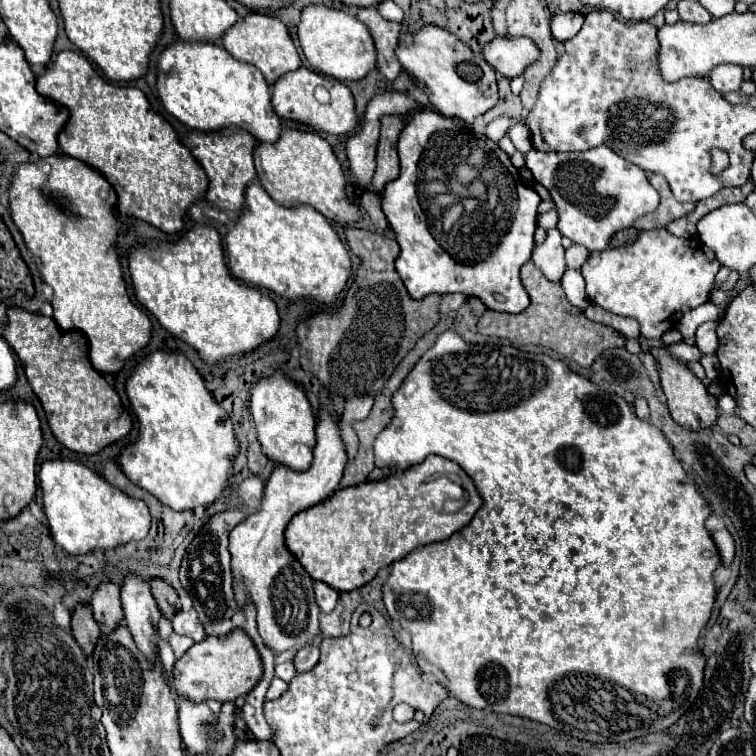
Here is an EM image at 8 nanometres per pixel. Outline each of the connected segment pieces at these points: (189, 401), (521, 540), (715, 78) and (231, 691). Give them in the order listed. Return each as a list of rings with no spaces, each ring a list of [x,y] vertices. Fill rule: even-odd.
[[[153,352],[135,368],[131,378],[127,380],[127,396],[139,420],[139,438],[119,456],[123,474],[133,484],[151,492],[163,506],[169,506],[175,512],[191,512],[197,506],[211,506],[225,500],[229,470],[235,456],[239,454],[239,440],[233,432],[231,418],[213,400],[195,366],[183,354]]]
[[[451,330],[443,332],[407,374],[405,382],[393,396],[393,408],[395,416],[391,424],[375,438],[375,464],[389,466],[395,472],[421,464],[429,454],[439,454],[459,462],[483,500],[483,506],[477,510],[471,524],[443,542],[421,546],[393,562],[391,576],[383,584],[387,612],[391,618],[401,618],[403,628],[409,628],[419,668],[427,674],[435,674],[439,682],[467,706],[523,716],[587,742],[629,742],[673,726],[689,710],[703,686],[705,658],[699,650],[699,634],[711,616],[717,596],[713,572],[721,566],[721,556],[705,528],[705,520],[711,514],[707,500],[697,486],[687,480],[687,472],[675,458],[663,432],[637,418],[621,396],[601,392],[593,382],[575,374],[563,360],[547,354],[523,352],[513,346],[491,348],[467,344]],[[415,596],[427,600],[427,616],[421,616],[421,610],[427,606],[417,606]]]
[[[723,64],[723,66],[715,66],[709,72],[709,82],[715,90],[719,90],[721,94],[725,92],[733,92],[739,90],[741,82],[743,82],[743,68],[737,64]]]
[[[233,630],[225,636],[207,636],[205,640],[193,644],[183,658],[175,662],[173,670],[173,688],[177,694],[187,696],[195,702],[205,702],[207,698],[219,702],[233,702],[239,696],[245,696],[263,676],[263,660],[249,634],[243,630]]]

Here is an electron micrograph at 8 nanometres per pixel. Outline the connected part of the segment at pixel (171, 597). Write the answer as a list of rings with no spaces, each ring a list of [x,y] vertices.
[[[155,578],[151,582],[151,592],[153,592],[153,598],[155,598],[161,614],[171,622],[173,616],[181,610],[181,602],[179,602],[177,592],[169,584],[165,584],[163,580],[159,580],[159,578]]]

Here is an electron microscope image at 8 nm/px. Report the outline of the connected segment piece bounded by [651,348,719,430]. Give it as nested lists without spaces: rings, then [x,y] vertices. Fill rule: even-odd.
[[[653,348],[651,350],[653,356],[659,362],[659,370],[661,370],[661,386],[663,392],[667,396],[667,406],[669,412],[673,416],[673,420],[687,430],[711,430],[717,422],[717,414],[719,414],[719,406],[717,406],[717,398],[713,398],[705,384],[679,360],[675,360],[667,348]]]

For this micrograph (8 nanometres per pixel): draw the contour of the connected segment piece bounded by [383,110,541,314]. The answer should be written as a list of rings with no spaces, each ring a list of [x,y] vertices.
[[[419,110],[415,112],[399,138],[399,158],[401,158],[401,174],[397,180],[389,182],[383,190],[383,212],[397,234],[397,242],[401,246],[401,254],[397,256],[397,272],[413,298],[423,298],[425,294],[449,294],[461,292],[467,296],[479,298],[489,310],[519,314],[523,312],[527,302],[527,290],[519,280],[519,268],[531,260],[535,240],[533,232],[537,228],[537,204],[541,202],[539,194],[527,188],[523,182],[517,184],[517,210],[511,216],[507,230],[499,236],[497,244],[485,256],[485,260],[475,264],[457,264],[433,238],[427,226],[427,216],[417,198],[417,164],[425,150],[425,144],[435,132],[443,130],[459,130],[459,121],[455,118],[445,118],[433,110]]]

